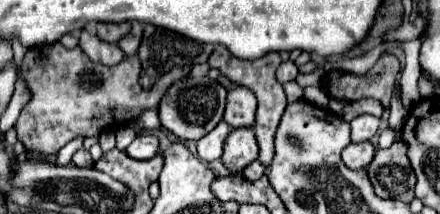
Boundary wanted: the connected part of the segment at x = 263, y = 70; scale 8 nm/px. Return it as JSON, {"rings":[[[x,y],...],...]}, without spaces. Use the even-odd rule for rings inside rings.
{"rings":[[[218,45],[214,49],[214,53],[210,55],[210,59],[208,59],[208,65],[210,67],[218,69],[226,79],[234,81],[236,85],[248,87],[256,95],[256,99],[258,99],[258,115],[256,115],[256,123],[254,123],[254,133],[256,133],[256,141],[258,141],[258,147],[260,147],[260,161],[264,165],[270,165],[270,161],[274,157],[274,133],[276,133],[278,123],[280,123],[280,117],[282,117],[282,113],[284,113],[284,109],[288,105],[286,103],[286,93],[284,93],[280,81],[274,75],[280,63],[282,63],[282,59],[280,59],[280,53],[276,53],[276,51],[264,55],[262,59],[248,61],[248,59],[236,59],[222,45]]]}

